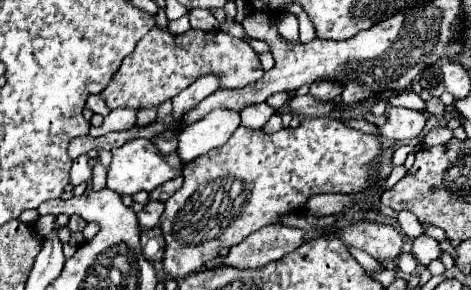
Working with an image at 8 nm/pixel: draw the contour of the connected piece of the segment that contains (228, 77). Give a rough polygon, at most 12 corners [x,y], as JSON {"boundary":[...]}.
{"boundary":[[152,28],[102,96],[152,108],[210,72],[222,88],[264,74],[248,42]]}

